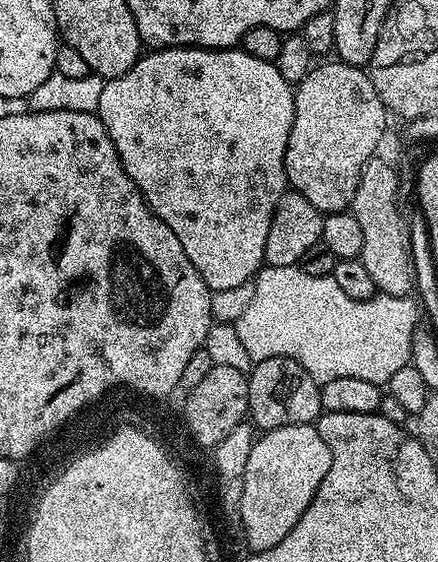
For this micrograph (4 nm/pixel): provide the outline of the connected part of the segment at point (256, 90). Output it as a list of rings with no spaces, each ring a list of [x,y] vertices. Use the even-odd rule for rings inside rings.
[[[243,47],[234,48],[161,48],[141,55],[135,66],[126,74],[113,80],[104,81],[102,98],[98,102],[95,115],[106,126],[114,146],[118,150],[118,158],[130,174],[130,178],[144,195],[144,201],[152,207],[152,213],[170,230],[174,230],[174,238],[182,242],[182,250],[186,250],[186,258],[194,262],[194,270],[206,282],[212,292],[231,290],[234,286],[242,286],[242,282],[252,280],[264,264],[266,250],[266,234],[270,234],[270,218],[274,218],[274,210],[286,191],[284,174],[284,155],[290,138],[290,130],[296,113],[296,97],[293,85],[282,78],[275,64],[262,62],[262,58],[254,58],[244,52]]]

